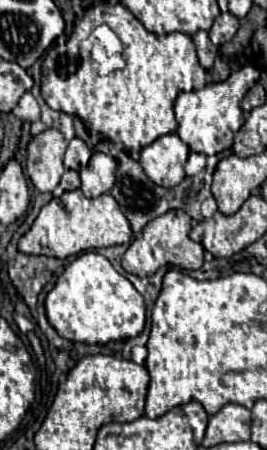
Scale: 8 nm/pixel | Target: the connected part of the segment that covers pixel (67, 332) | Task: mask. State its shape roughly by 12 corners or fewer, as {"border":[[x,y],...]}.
{"border":[[84,252],[48,292],[62,338],[126,340],[144,330],[138,290]]}

